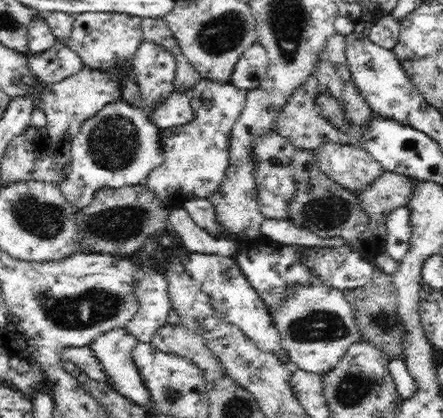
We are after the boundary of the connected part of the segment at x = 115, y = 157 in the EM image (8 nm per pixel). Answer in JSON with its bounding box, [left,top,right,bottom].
[59,101,164,210]

